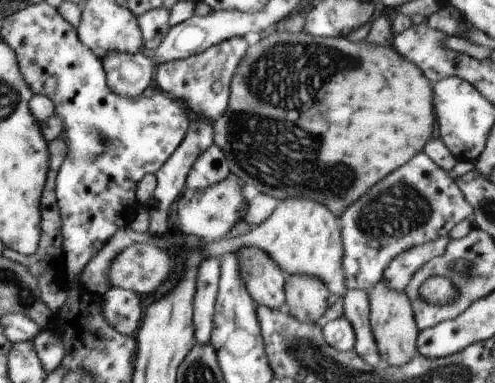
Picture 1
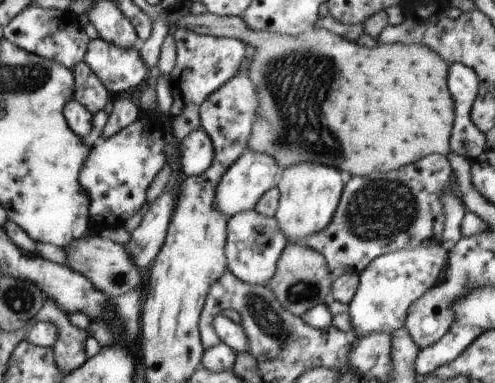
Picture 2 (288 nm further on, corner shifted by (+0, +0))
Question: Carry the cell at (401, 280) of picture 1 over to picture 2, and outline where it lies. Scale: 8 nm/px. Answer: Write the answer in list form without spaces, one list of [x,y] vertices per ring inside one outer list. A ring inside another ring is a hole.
[[[441,244],[419,246],[415,250],[397,250],[375,258],[361,274],[353,300],[347,306],[351,318],[351,332],[359,340],[375,332],[393,334],[405,326],[409,304],[419,300],[429,288],[435,286],[439,274],[447,266],[449,252]]]

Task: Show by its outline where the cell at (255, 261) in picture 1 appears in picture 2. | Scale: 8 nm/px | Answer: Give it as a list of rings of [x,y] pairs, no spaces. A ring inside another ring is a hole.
[[[255,208],[249,212],[235,214],[227,220],[227,240],[225,240],[227,270],[235,278],[239,278],[251,286],[269,288],[269,282],[277,268],[277,260],[285,246],[287,246],[287,240],[283,236],[283,232],[279,230],[277,220],[255,212]]]

